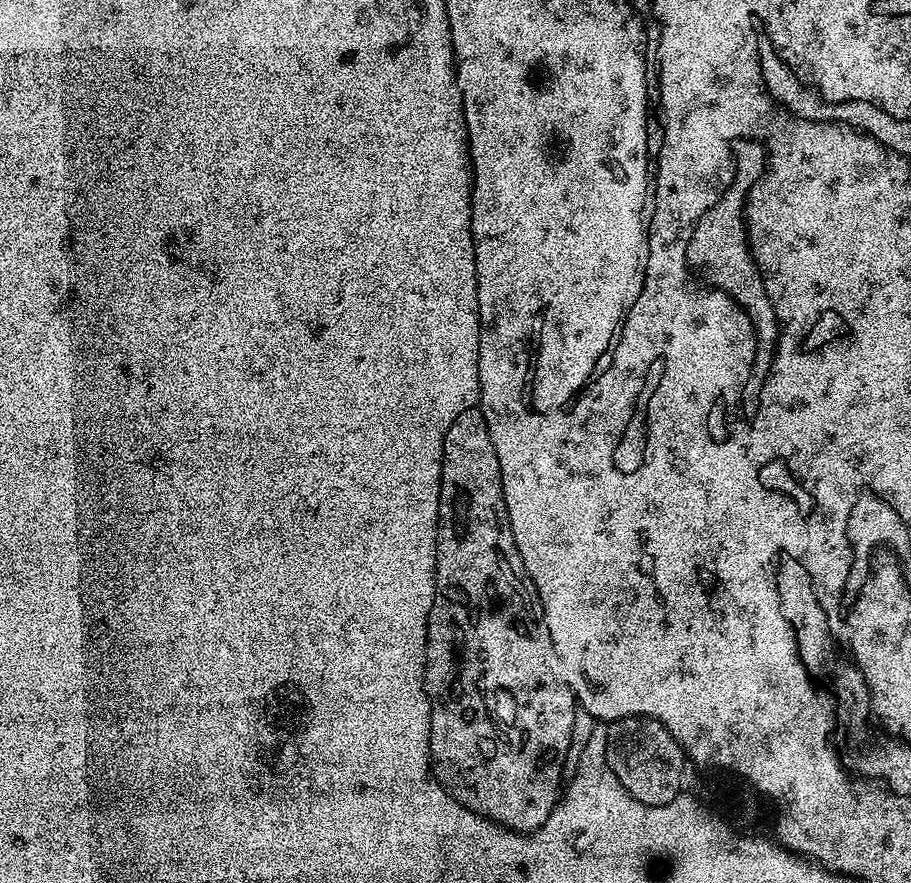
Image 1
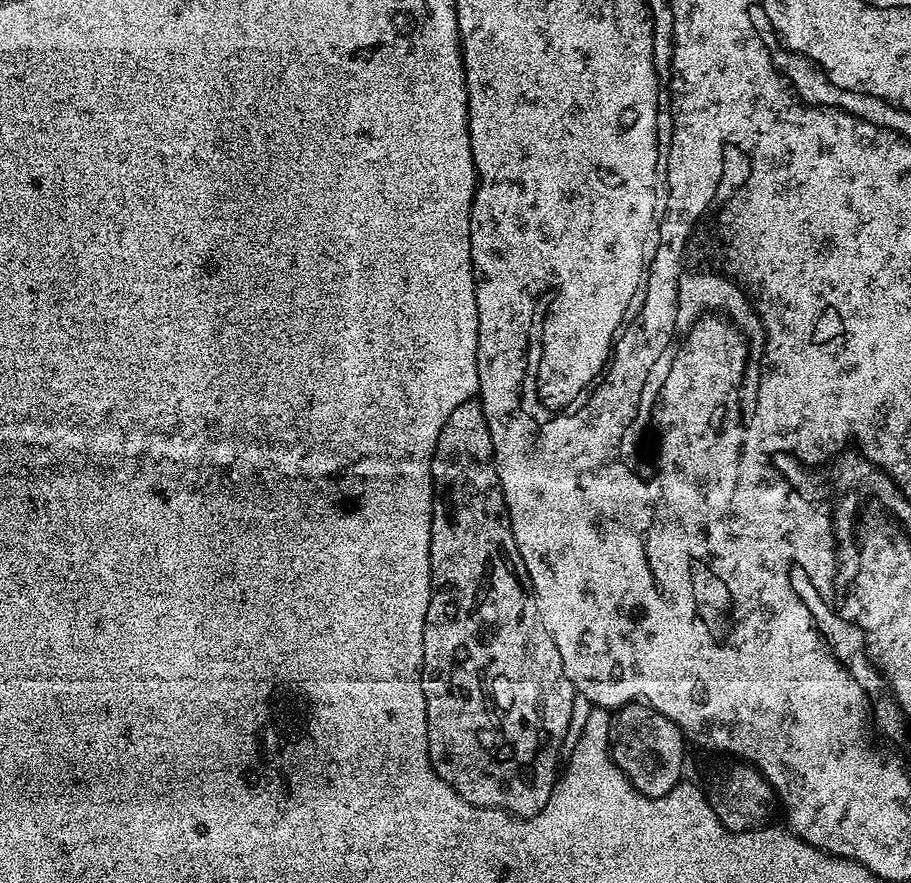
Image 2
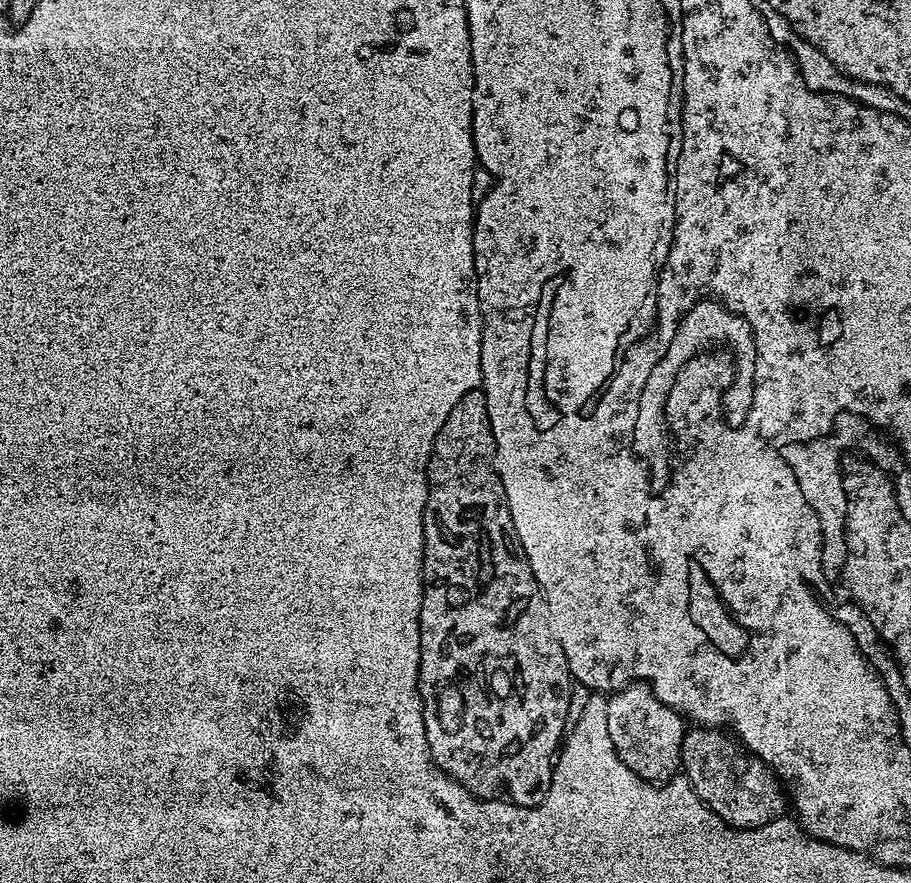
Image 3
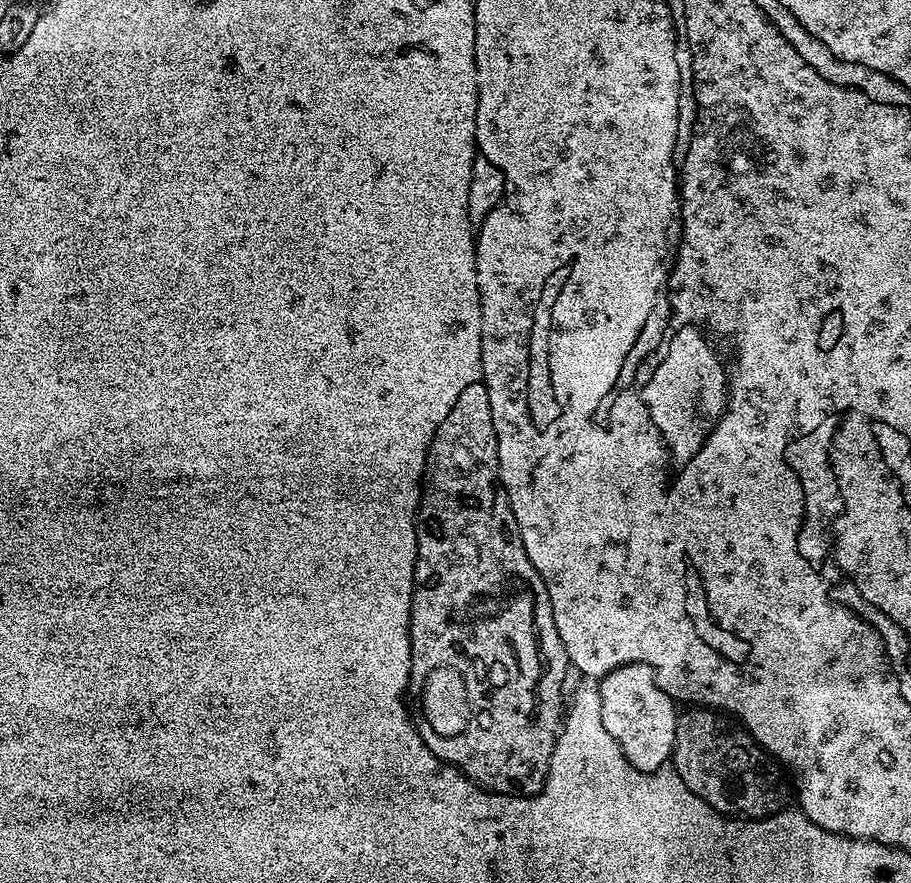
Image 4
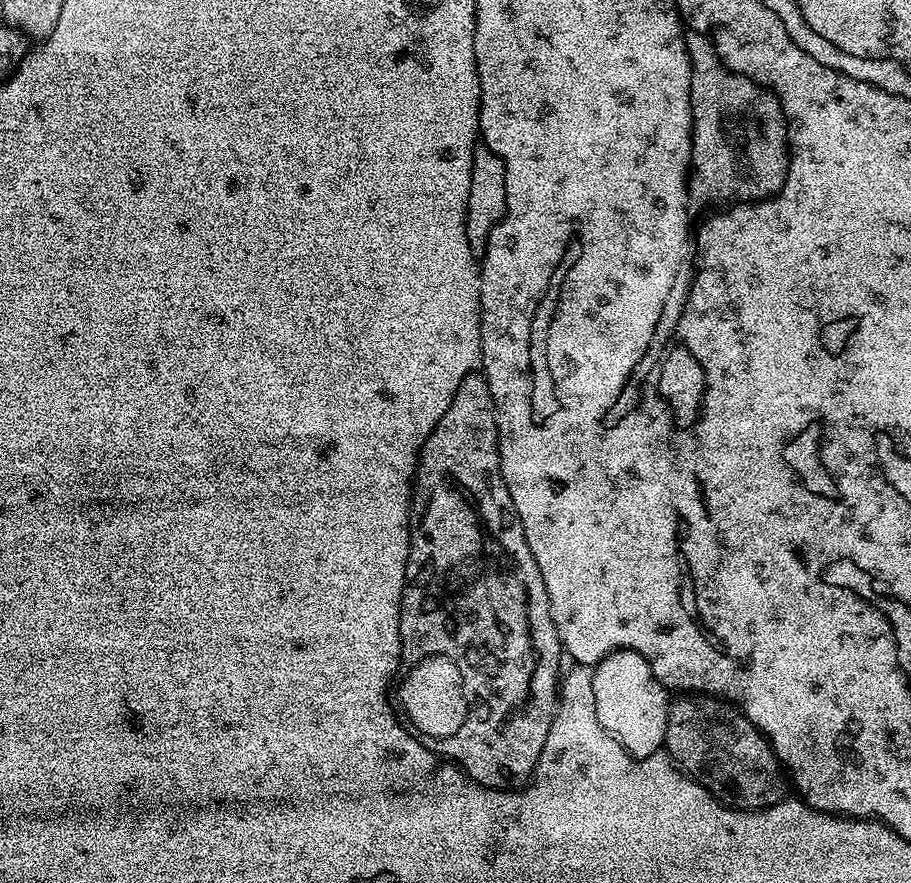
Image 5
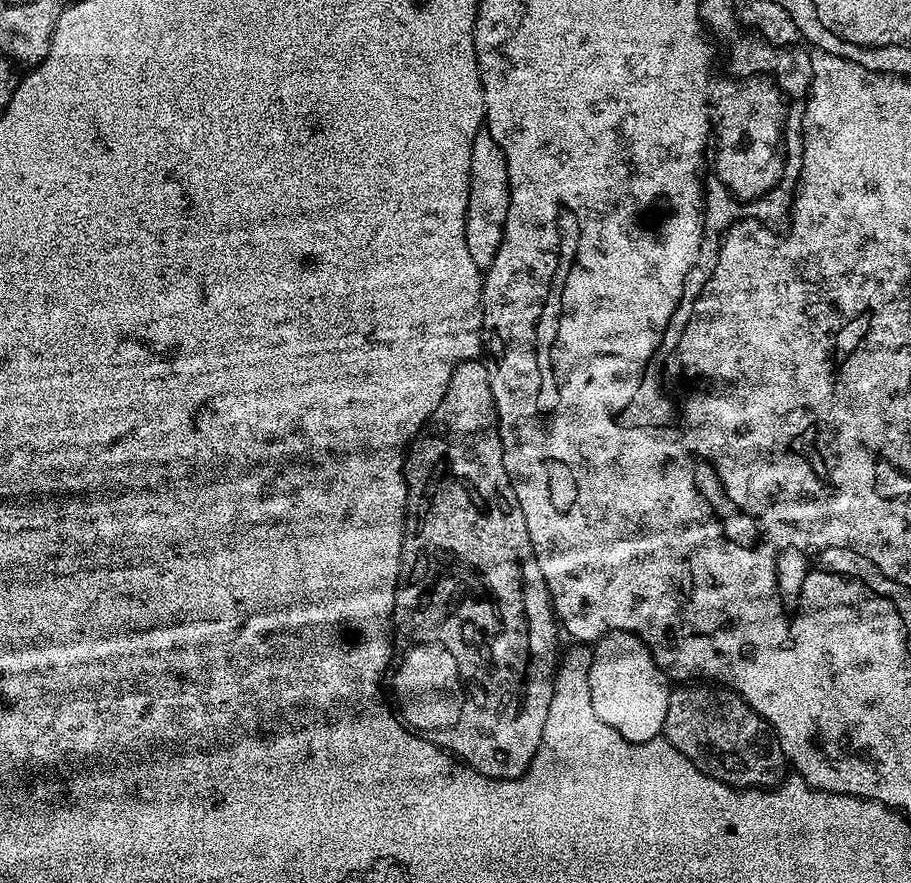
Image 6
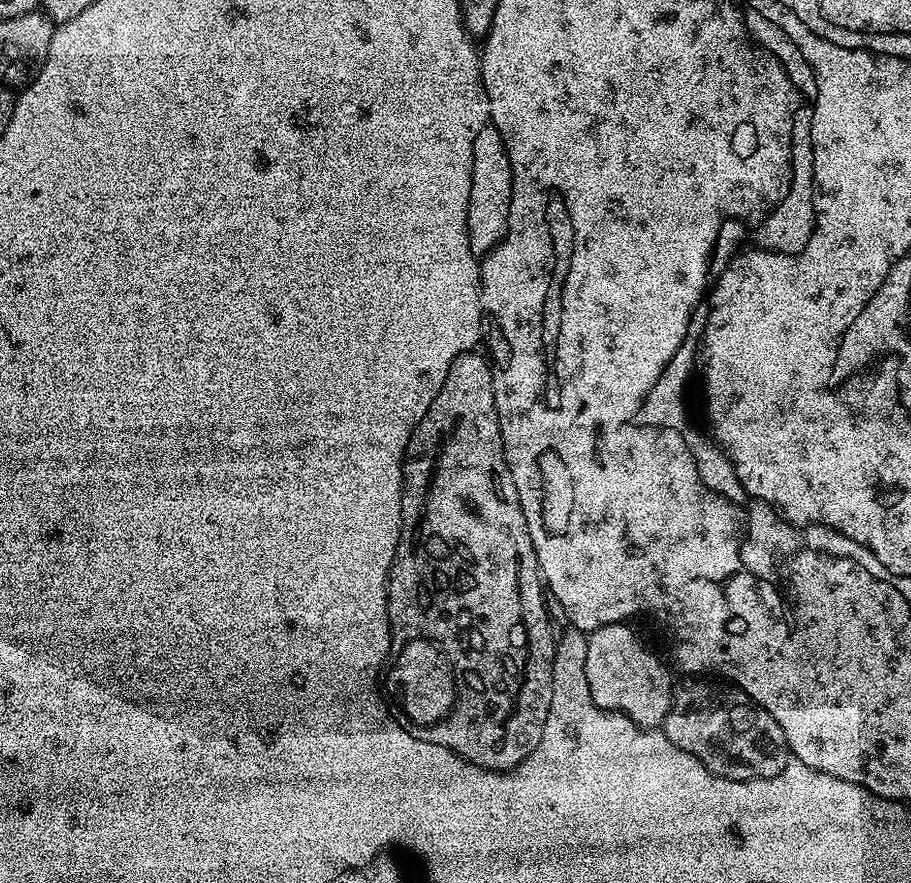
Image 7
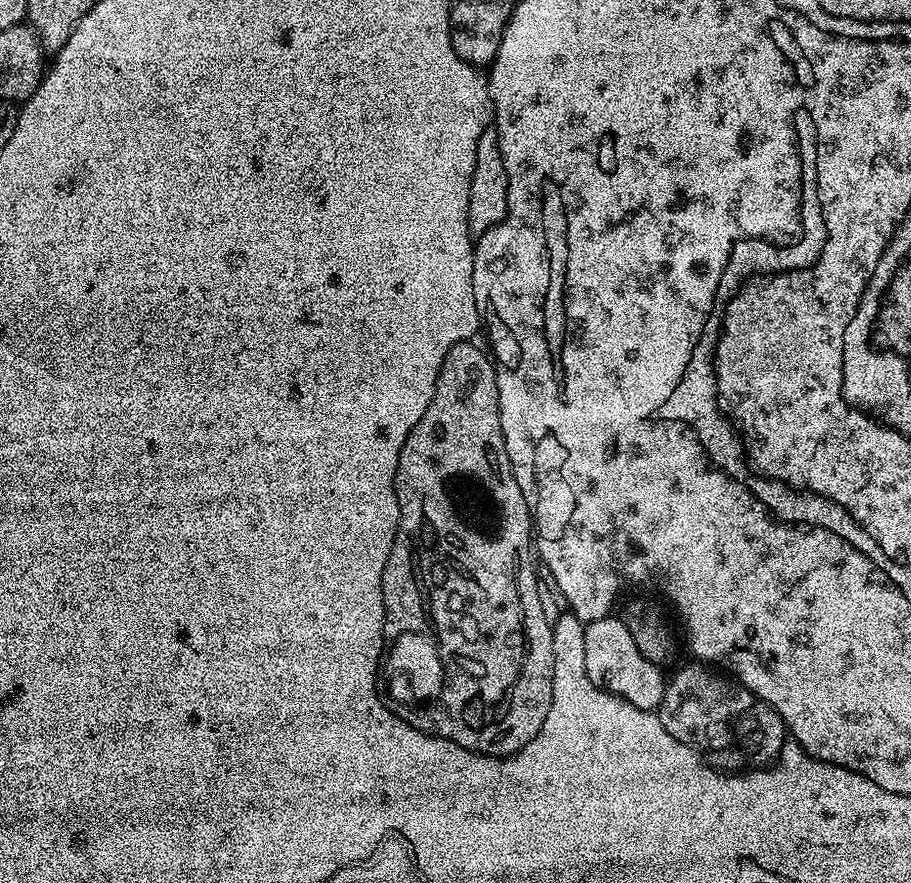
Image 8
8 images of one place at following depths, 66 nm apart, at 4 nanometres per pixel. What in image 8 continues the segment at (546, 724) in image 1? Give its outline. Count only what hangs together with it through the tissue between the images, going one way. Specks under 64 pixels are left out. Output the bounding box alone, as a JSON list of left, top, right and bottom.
[378,342,556,758]

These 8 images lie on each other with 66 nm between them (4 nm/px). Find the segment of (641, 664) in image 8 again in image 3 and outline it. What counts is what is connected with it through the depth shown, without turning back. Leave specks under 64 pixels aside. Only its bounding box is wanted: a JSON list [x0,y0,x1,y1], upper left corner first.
[606,682,686,782]

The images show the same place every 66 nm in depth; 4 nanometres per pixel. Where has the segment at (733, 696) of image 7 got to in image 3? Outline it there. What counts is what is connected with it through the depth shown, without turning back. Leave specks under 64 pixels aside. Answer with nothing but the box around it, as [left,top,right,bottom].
[680,726,786,828]

